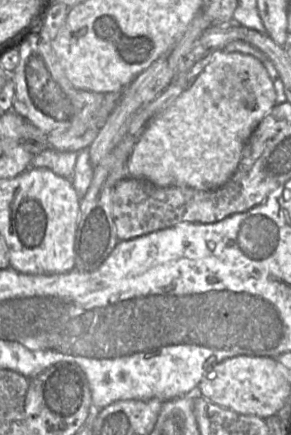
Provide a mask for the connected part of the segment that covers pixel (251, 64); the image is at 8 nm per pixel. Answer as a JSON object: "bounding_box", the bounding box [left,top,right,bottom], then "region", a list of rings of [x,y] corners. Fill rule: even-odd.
{"bounding_box":[127,51,275,189],"region":[[[218,51],[201,74],[140,136],[127,162],[128,176],[162,187],[217,189],[233,176],[247,141],[275,105],[274,84],[259,59],[240,52]]]}

